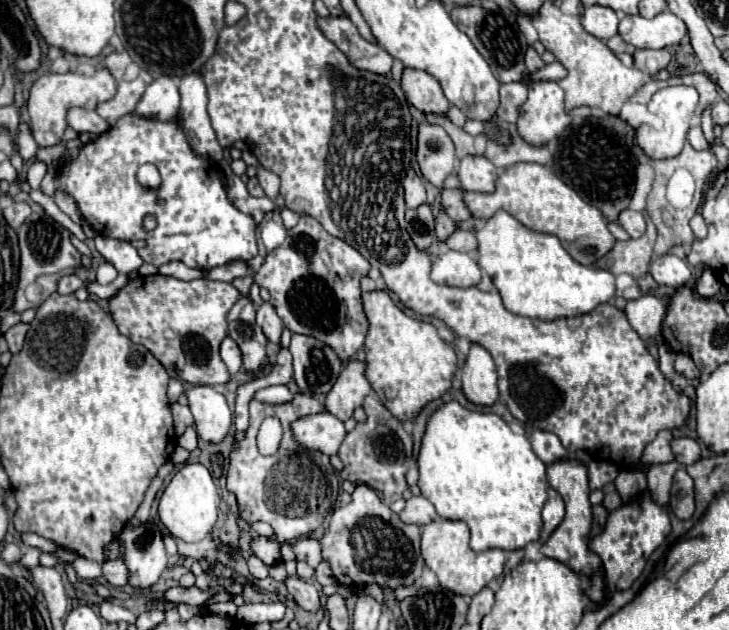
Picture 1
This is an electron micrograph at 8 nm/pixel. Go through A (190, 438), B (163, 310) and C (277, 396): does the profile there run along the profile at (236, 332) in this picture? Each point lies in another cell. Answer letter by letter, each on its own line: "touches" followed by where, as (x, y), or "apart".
A: apart
B: touches (227, 314)
C: apart

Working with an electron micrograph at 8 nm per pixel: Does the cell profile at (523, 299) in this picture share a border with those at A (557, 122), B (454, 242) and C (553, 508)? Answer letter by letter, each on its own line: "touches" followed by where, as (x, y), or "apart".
A: apart
B: touches (476, 240)
C: apart

